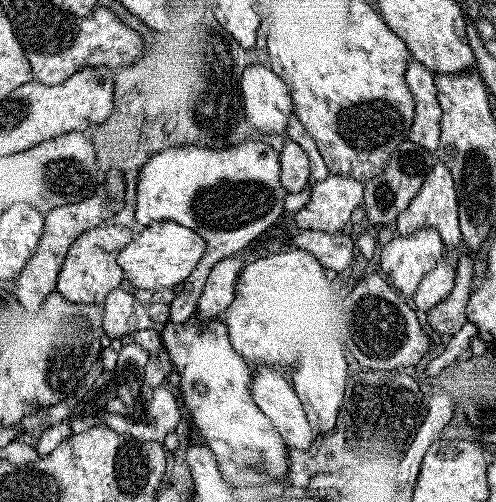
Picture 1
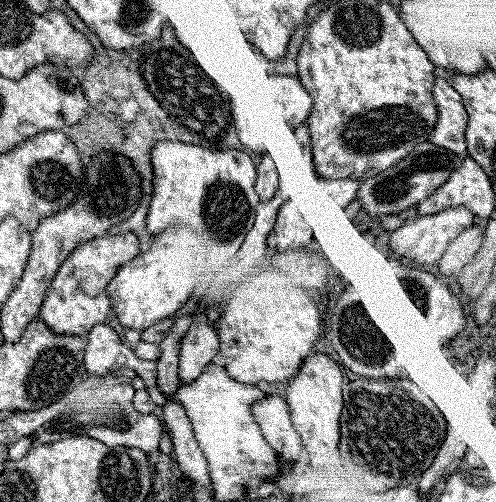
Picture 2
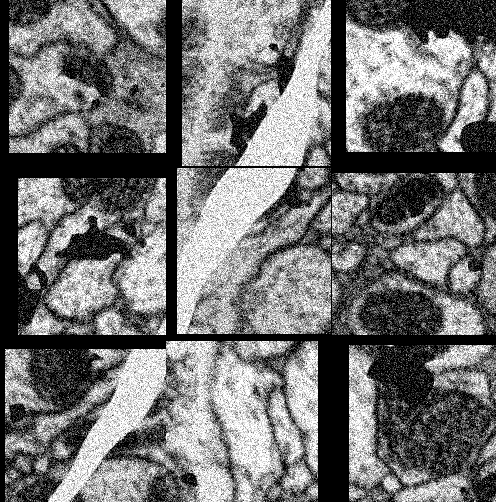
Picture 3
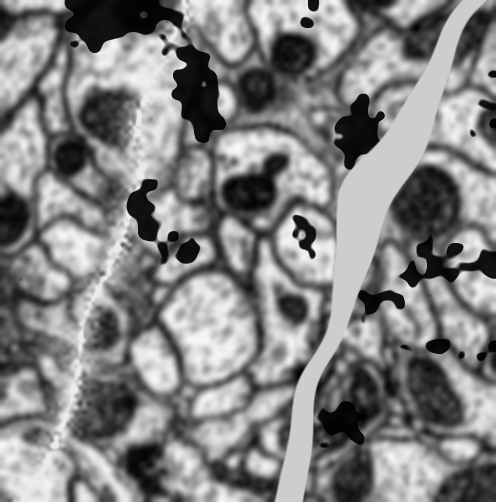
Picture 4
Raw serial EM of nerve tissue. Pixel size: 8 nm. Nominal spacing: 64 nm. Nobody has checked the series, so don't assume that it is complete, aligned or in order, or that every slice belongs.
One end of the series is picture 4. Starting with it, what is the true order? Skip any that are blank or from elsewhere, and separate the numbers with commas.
4, 1, 2, 3

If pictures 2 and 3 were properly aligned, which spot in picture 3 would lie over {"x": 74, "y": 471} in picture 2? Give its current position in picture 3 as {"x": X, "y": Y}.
{"x": 123, "y": 491}

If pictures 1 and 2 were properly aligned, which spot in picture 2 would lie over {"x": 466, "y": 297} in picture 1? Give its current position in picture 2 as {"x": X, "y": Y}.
{"x": 493, "y": 257}

